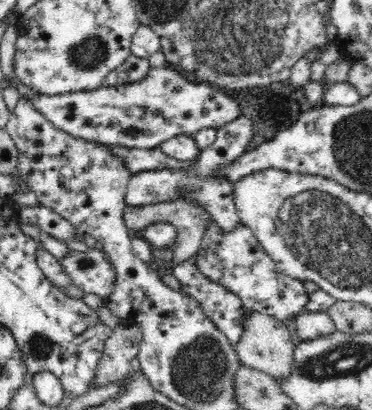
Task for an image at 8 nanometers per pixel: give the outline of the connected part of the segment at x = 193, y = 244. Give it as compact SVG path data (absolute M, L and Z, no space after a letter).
M174 201L174 202L161 202L151 204L148 206L133 207L126 206L124 210L124 225L128 232L139 234L141 236L143 230L148 226L157 225L158 223L170 223L177 229L176 245L172 250L173 263L175 266L180 266L182 262L194 257L200 248L204 230L206 230L206 220L211 220L210 213L206 213L206 209L192 205L190 201Z

